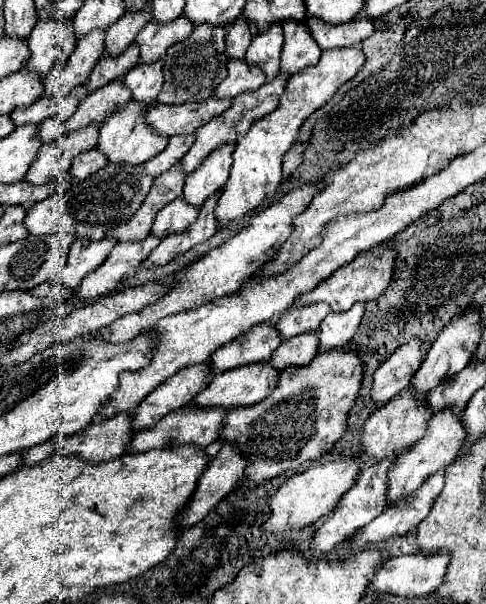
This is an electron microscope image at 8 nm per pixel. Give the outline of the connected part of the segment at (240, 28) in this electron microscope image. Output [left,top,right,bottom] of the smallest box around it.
[225,17,253,59]

